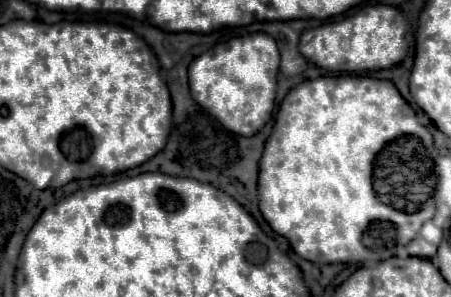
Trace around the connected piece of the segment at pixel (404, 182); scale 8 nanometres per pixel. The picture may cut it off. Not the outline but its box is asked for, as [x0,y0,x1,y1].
[259,75,435,263]

